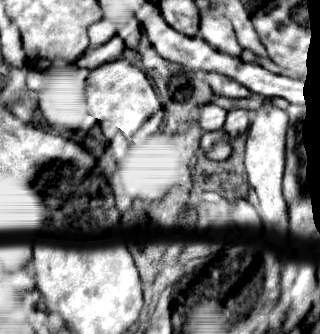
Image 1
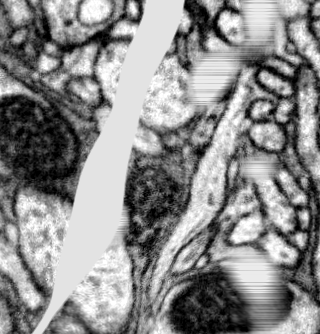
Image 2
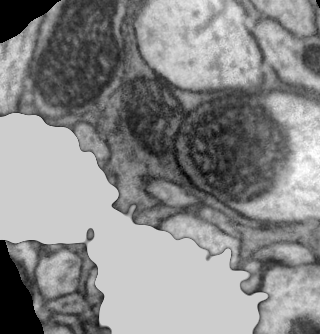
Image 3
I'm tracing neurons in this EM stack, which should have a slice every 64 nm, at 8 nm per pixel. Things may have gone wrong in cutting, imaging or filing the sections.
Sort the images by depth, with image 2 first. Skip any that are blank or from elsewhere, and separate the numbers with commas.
2, 1, 3

